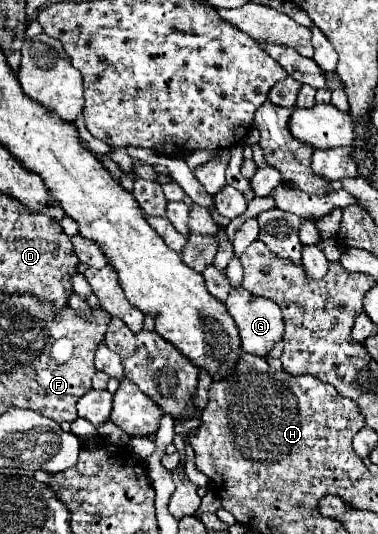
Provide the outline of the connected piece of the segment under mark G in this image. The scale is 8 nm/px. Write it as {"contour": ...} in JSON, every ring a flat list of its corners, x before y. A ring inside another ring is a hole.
{"contour":[[238,286,228,294,228,298,224,300,224,306,230,312,230,316,234,318,234,324,238,328,238,332,240,332,240,342,242,342,244,352,256,354,256,356,268,356,272,346,278,340,282,340,282,332,284,332,282,312,272,300,262,298,262,296,254,296,246,288]]}

